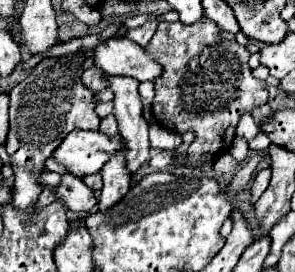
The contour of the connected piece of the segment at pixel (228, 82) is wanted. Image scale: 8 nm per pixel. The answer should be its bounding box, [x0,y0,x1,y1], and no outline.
[145,17,269,161]

